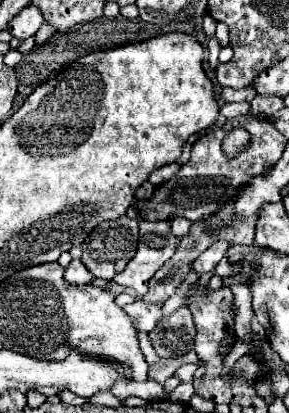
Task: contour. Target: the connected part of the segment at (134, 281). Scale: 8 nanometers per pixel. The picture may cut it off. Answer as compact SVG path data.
M141 220L139 246L127 268L113 278L115 284L131 288L139 296L147 292L149 278L173 256L177 238L169 230L169 222Z

